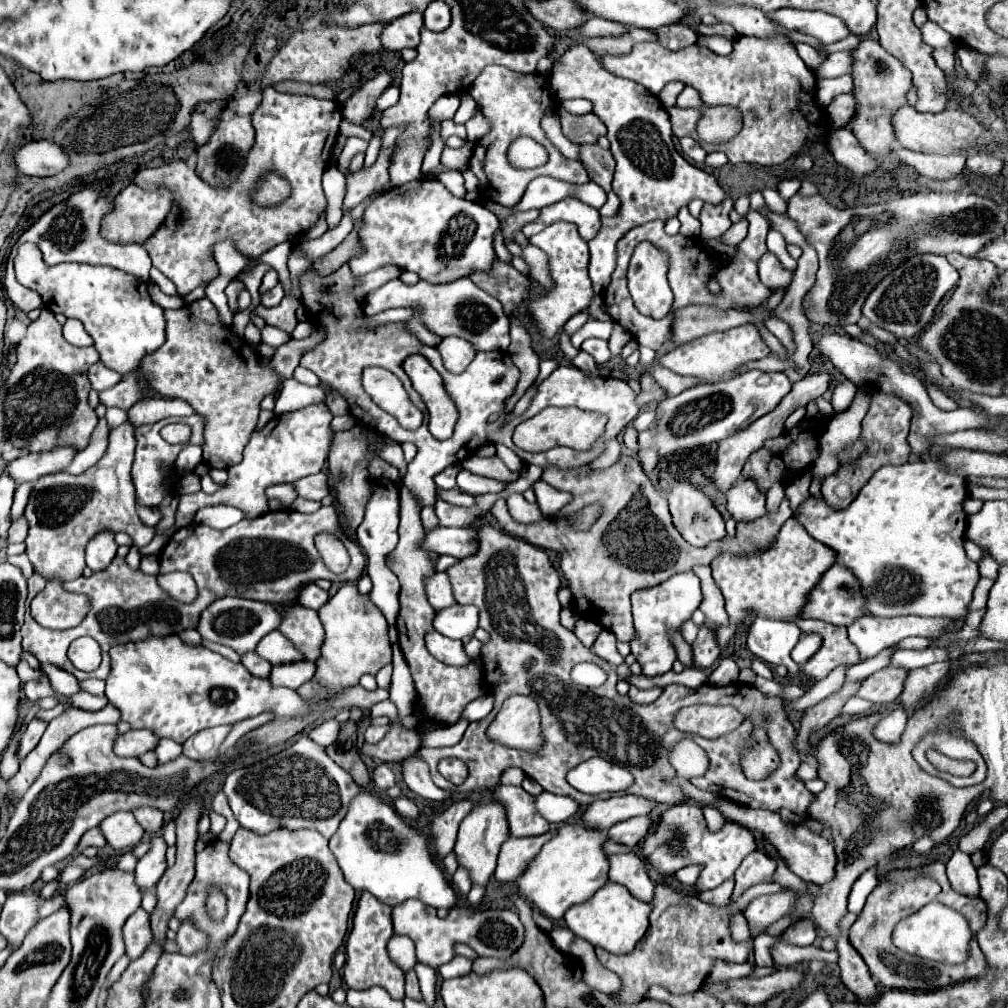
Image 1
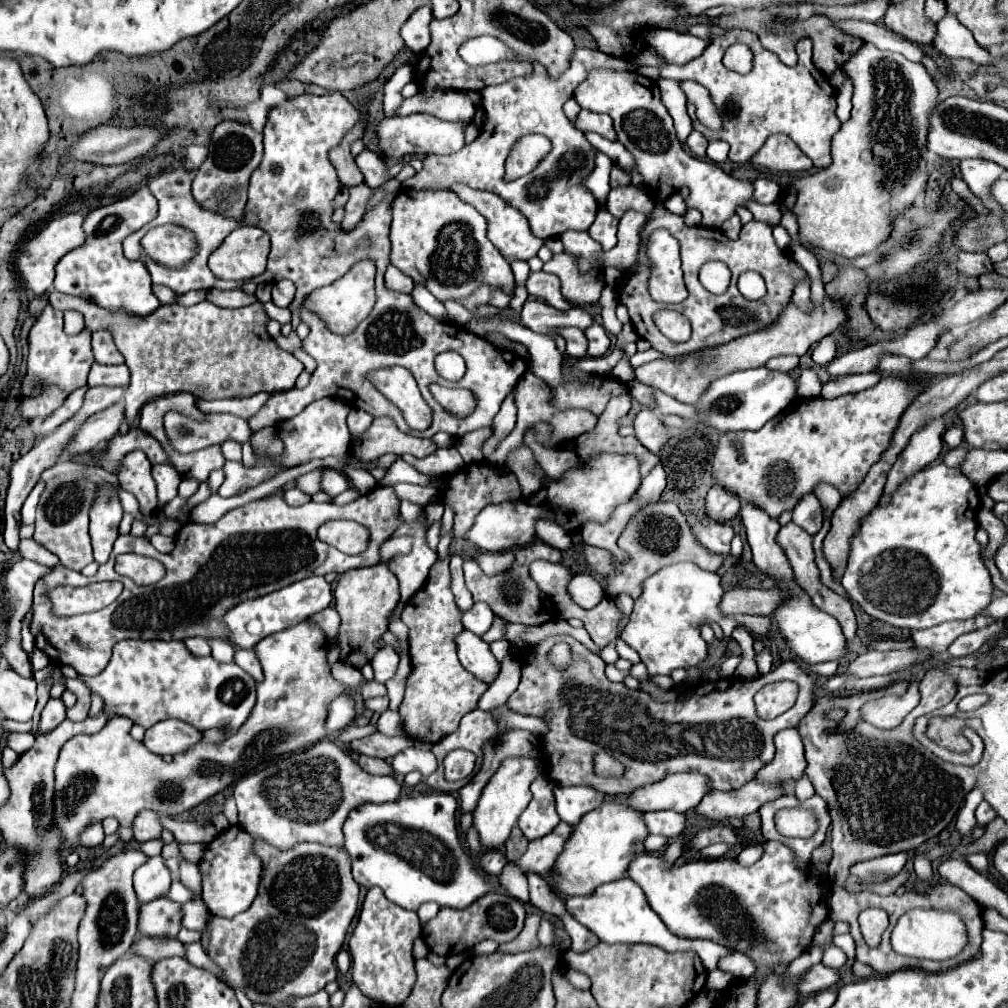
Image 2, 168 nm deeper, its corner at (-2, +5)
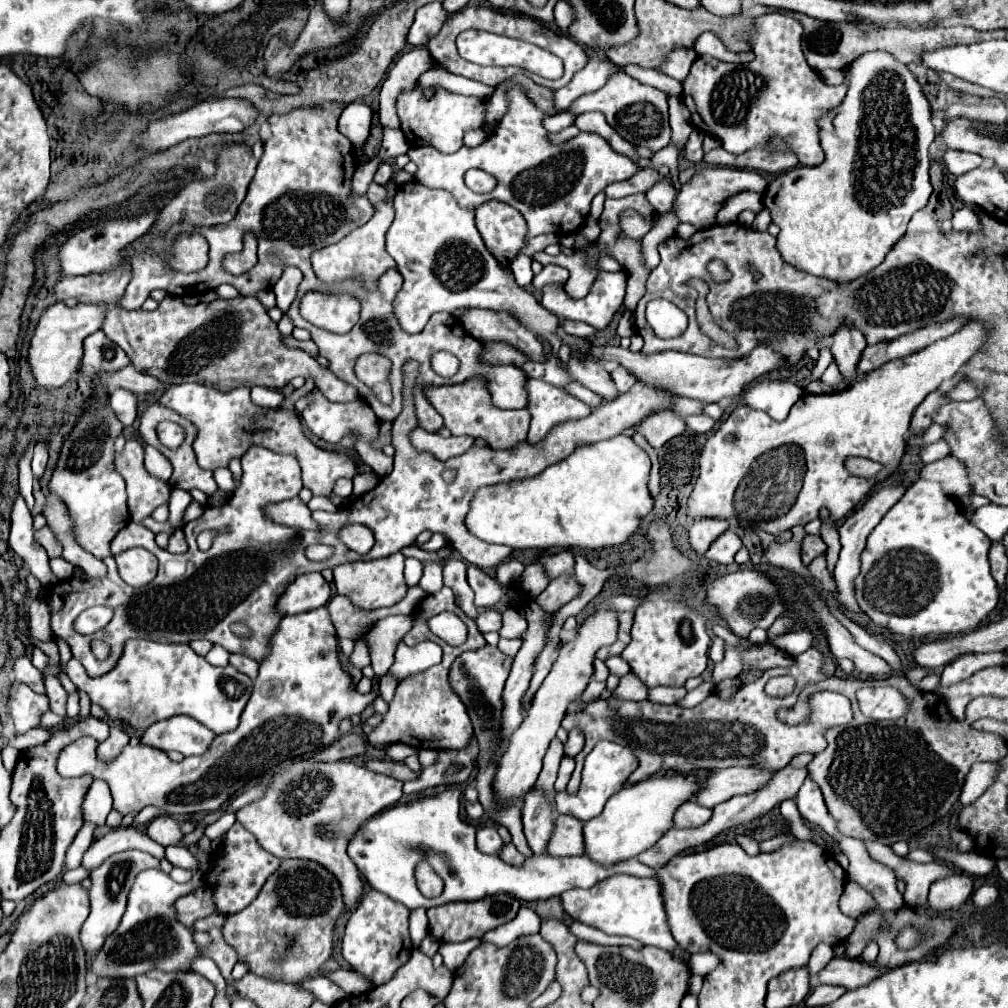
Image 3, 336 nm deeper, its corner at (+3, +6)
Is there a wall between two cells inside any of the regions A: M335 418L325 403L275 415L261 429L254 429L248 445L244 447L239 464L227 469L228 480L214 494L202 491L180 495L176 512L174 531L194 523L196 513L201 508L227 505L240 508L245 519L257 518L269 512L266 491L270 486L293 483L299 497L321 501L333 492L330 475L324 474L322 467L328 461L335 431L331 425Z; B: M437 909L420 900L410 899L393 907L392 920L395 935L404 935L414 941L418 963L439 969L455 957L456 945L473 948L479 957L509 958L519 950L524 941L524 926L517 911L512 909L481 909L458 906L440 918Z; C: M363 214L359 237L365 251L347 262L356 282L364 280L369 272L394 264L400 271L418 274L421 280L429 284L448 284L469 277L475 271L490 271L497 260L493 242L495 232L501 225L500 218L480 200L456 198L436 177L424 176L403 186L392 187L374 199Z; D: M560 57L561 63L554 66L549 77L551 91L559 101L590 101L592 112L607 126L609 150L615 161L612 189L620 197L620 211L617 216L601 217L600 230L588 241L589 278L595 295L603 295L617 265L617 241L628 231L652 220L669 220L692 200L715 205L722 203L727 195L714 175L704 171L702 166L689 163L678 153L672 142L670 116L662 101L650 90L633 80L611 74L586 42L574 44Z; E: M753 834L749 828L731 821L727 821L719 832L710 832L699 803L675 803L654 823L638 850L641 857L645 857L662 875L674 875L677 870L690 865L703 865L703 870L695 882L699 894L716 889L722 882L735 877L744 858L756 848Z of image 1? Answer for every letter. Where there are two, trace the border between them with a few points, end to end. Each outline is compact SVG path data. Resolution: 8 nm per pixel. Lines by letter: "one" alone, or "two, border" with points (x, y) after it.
A: two, border (320, 471), (299, 477), (292, 482)
B: one
C: one
D: one
E: one

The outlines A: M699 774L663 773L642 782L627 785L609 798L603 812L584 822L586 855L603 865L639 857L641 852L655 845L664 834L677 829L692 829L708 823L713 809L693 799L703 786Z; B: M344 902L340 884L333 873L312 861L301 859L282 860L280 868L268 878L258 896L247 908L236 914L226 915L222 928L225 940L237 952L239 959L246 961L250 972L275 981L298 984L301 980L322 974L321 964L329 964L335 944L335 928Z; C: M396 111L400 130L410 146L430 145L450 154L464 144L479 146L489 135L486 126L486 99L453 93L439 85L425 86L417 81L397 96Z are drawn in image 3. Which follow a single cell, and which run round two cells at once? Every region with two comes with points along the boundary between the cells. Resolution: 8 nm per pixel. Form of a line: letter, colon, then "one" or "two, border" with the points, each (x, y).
A: two, border (692, 800), (684, 803), (675, 812), (673, 817), (674, 827)
B: one
C: two, border (484, 127), (471, 128), (463, 136), (465, 143)

